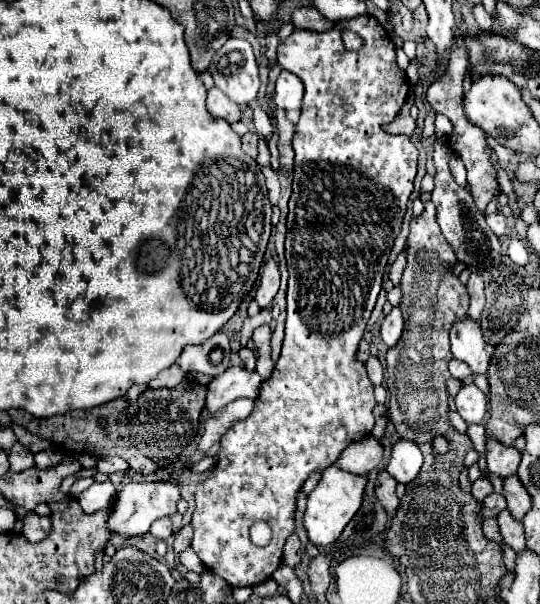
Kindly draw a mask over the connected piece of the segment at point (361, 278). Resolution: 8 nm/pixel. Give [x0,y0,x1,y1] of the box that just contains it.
[192,16,418,588]

